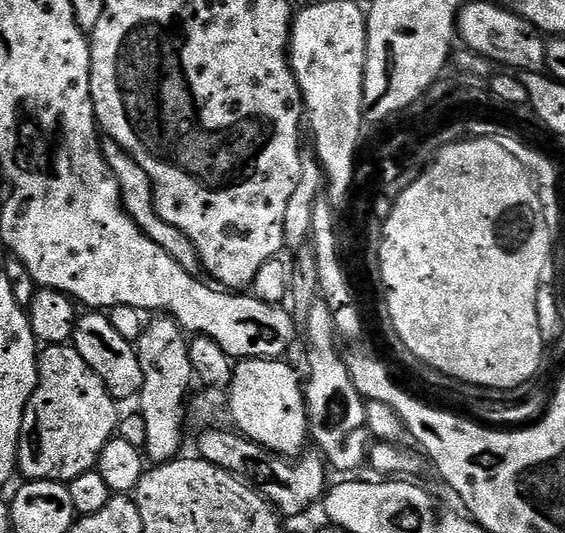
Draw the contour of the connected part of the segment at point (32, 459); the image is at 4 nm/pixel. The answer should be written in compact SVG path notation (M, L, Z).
M49 344L39 353L40 377L36 383L34 394L24 411L22 430L20 431L20 445L16 462L19 475L29 480L59 480L71 482L82 474L93 471L100 463L102 450L117 435L120 427L121 409L118 402L106 390L102 378L86 366L82 354L67 344Z

